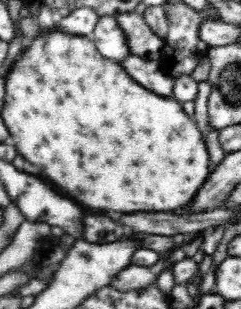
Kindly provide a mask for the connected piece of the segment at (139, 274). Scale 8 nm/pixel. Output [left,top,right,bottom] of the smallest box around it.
[112,255,168,291]

